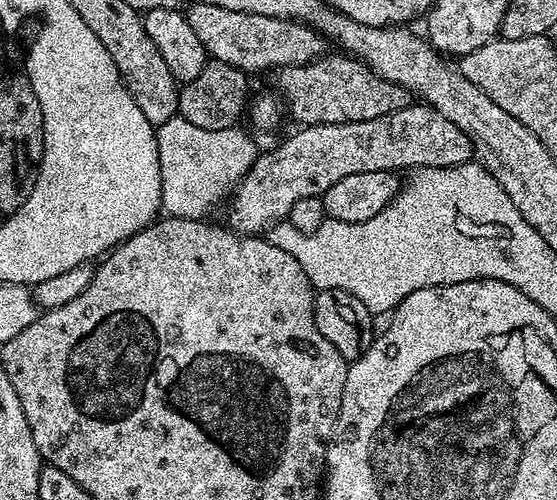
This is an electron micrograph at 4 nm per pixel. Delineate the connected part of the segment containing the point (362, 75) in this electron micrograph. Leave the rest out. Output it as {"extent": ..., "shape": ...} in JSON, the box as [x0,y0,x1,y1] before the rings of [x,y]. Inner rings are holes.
{"extent":[275,54,413,127],"shape":[[[325,54],[306,65],[279,68],[275,76],[280,86],[278,95],[287,114],[289,111],[297,119],[297,124],[313,127],[323,123],[342,125],[354,121],[374,121],[374,117],[386,117],[390,113],[398,113],[398,109],[413,106],[413,92],[386,81],[386,77],[374,73],[351,54],[332,54]]]}

